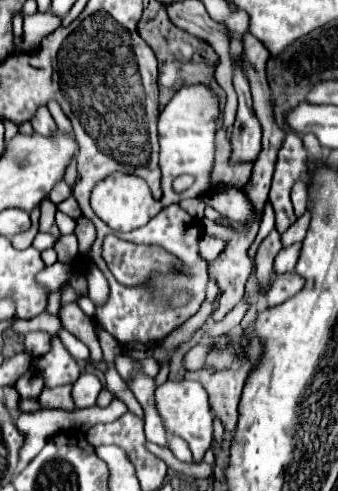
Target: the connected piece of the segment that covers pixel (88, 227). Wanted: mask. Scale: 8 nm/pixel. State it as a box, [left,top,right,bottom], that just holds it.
[76,218,96,256]

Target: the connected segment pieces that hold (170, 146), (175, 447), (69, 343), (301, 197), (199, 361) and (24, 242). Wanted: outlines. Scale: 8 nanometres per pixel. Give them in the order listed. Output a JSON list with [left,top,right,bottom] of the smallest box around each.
[[158,84,220,204],[166,432,196,464],[58,326,90,362],[292,178,306,216],[184,346,214,370],[10,208,40,250]]

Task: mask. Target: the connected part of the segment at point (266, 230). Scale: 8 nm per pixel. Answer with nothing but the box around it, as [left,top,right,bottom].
[248,204,274,256]

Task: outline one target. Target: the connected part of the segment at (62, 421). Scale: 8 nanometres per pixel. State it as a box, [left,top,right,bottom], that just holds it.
[16,400,126,466]

